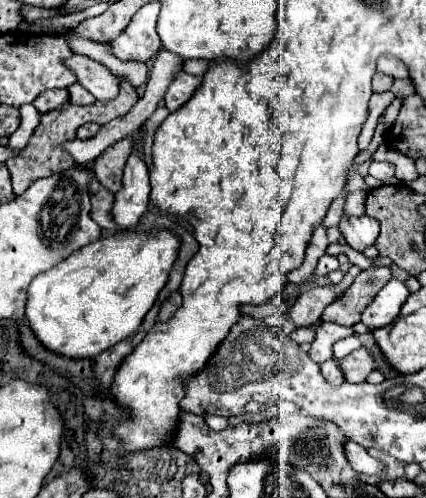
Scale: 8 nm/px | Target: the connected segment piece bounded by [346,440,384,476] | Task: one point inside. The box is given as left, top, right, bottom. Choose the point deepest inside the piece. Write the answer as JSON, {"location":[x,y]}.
{"location":[358,457]}

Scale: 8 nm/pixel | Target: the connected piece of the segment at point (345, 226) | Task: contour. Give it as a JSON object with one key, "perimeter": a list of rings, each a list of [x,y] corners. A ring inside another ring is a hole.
{"perimeter":[[[370,216],[344,218],[340,222],[340,232],[354,250],[364,252],[368,246],[372,246],[376,242],[376,238],[380,234],[380,224],[376,218],[370,218]]]}

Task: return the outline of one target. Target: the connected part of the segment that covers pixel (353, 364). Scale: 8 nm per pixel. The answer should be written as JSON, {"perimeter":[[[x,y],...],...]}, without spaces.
{"perimeter":[[[358,348],[352,354],[348,354],[344,360],[340,360],[342,370],[346,372],[346,382],[364,382],[372,370],[378,368],[372,352],[366,348]]]}

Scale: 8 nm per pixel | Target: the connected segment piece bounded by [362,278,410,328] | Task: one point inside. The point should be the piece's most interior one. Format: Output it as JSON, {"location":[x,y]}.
{"location":[386,306]}

